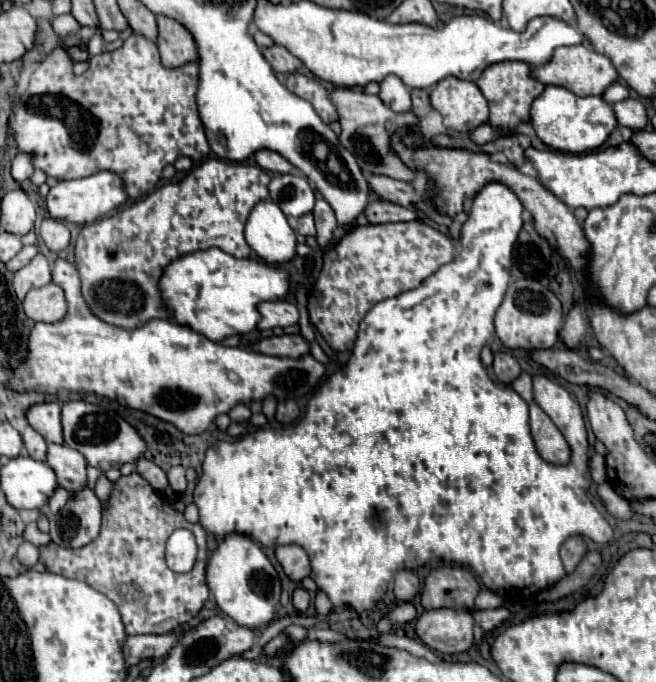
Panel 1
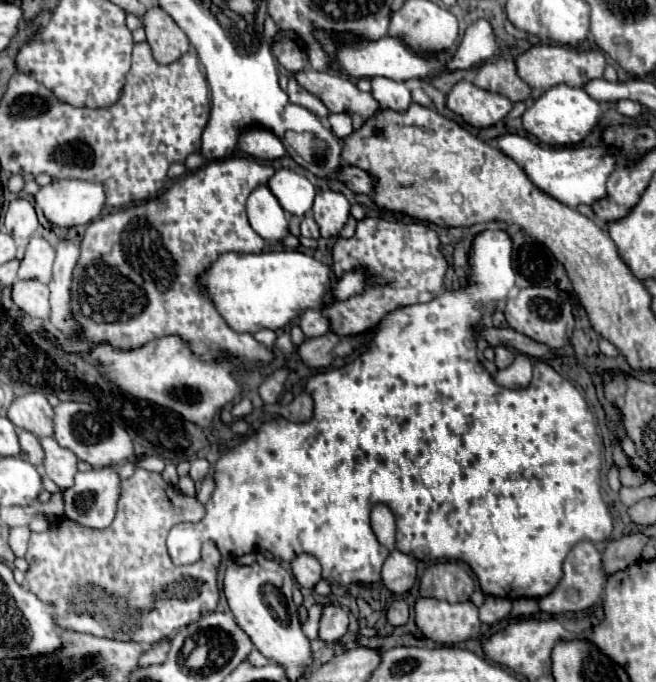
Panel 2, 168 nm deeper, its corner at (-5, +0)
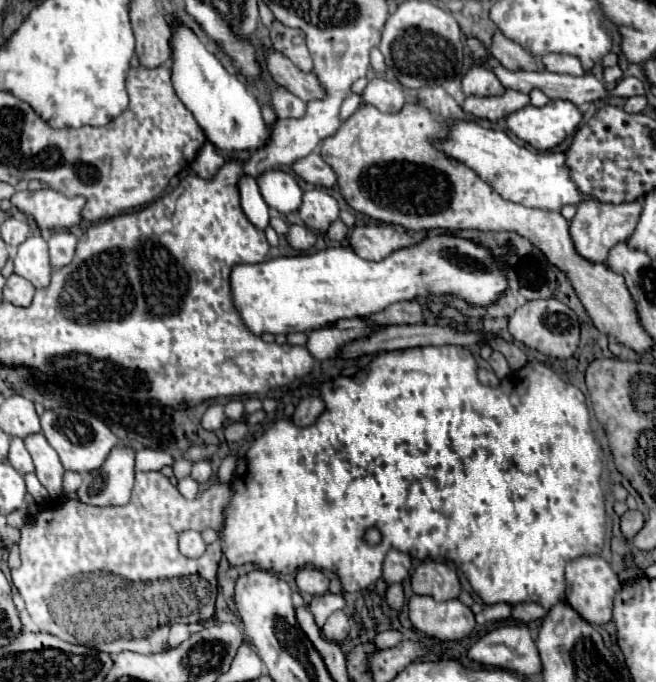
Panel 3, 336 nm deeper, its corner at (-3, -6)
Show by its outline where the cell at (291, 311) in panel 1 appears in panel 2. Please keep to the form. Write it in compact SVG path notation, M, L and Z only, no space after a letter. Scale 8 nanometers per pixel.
M305 311L301 315L301 321L299 321L299 327L303 329L305 337L321 337L321 335L327 335L331 331L331 325L329 325L329 319L321 313L321 311Z

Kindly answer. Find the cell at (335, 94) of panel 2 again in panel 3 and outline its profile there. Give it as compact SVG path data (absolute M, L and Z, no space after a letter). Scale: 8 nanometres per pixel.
M269 51L267 67L269 67L269 73L273 75L275 83L289 89L293 95L301 97L303 101L313 101L313 99L325 97L325 89L319 83L319 79L313 73L299 71L285 55L281 55L277 51Z

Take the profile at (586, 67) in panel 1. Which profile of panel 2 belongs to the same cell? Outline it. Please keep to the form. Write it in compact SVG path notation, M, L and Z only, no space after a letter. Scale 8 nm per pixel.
M541 45L541 47L529 47L525 53L521 53L515 59L515 63L517 63L517 75L531 87L533 97L539 97L547 89L561 83L571 87L583 87L585 79L601 77L605 69L605 55L597 51L575 51L563 45L555 45L555 47Z

